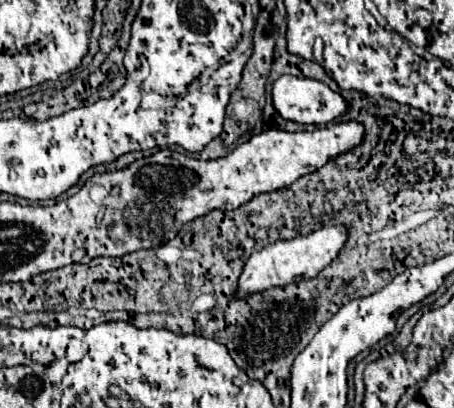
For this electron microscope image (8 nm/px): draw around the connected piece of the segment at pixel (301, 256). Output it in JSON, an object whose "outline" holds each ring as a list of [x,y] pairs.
{"outline":[[[323,226],[321,230],[315,230],[307,236],[267,244],[263,250],[253,252],[245,262],[243,274],[239,278],[239,290],[235,296],[249,296],[249,292],[263,292],[273,286],[285,286],[291,282],[315,278],[325,266],[329,266],[339,256],[347,238],[347,226]]]}

